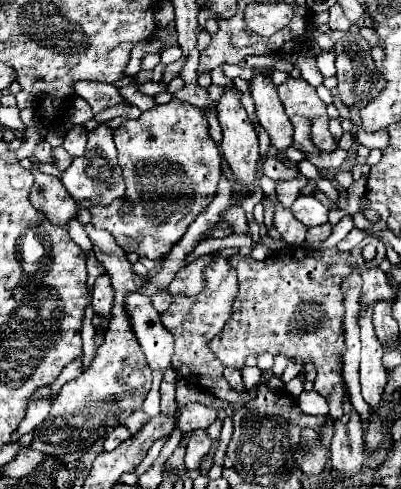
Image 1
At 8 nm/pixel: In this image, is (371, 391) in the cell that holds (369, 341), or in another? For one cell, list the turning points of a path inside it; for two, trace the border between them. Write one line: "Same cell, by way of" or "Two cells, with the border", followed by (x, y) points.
Same cell, by way of (373, 378)

